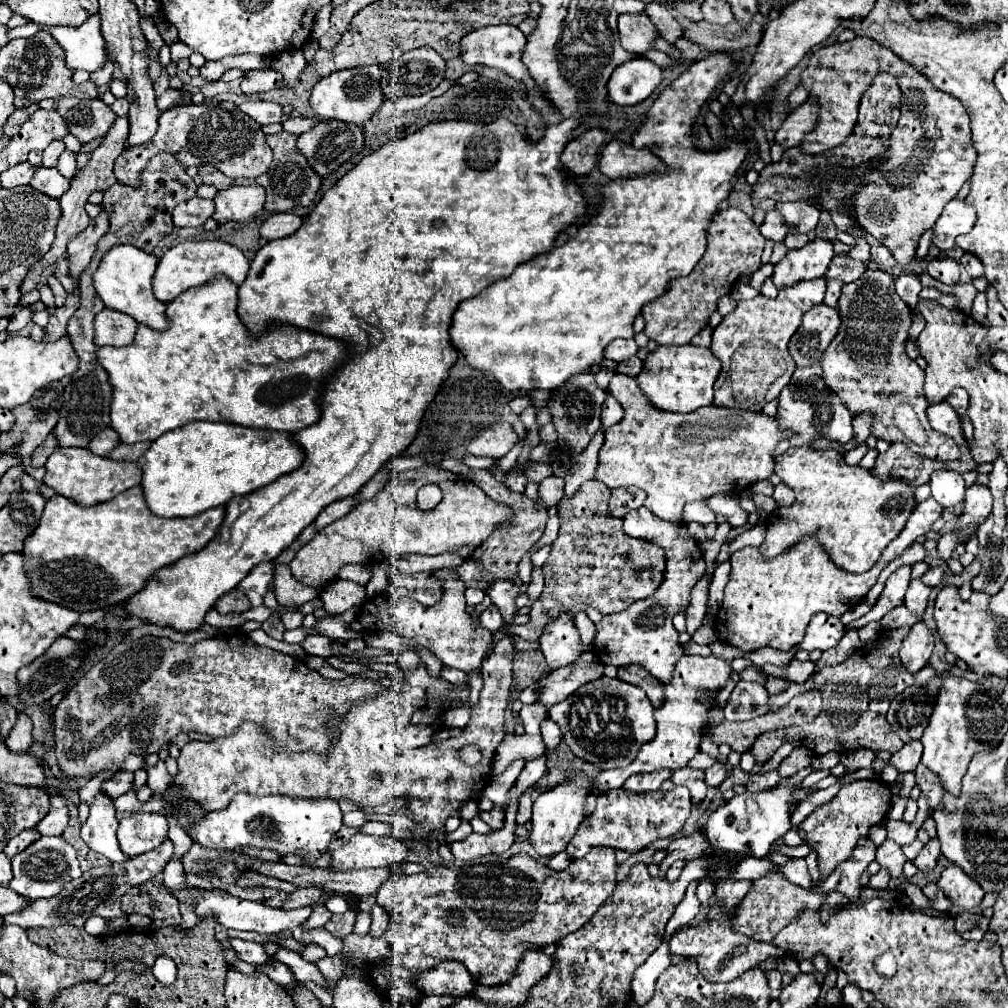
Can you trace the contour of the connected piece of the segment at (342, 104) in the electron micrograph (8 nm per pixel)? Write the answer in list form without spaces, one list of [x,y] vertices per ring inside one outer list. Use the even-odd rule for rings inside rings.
[[[377,65],[371,67],[353,67],[335,71],[327,77],[323,77],[311,91],[311,107],[317,113],[319,119],[339,119],[355,125],[363,125],[383,103],[383,93],[379,87],[381,69]]]

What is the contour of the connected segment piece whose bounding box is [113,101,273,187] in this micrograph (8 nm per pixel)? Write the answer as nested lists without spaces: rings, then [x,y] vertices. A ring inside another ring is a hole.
[[[203,101],[199,105],[177,105],[159,115],[159,127],[151,143],[125,149],[115,161],[115,177],[129,187],[141,185],[141,175],[149,159],[157,153],[173,153],[183,169],[191,165],[215,165],[223,175],[235,177],[259,177],[271,165],[271,147],[265,141],[265,133],[259,123],[245,115],[235,103]]]

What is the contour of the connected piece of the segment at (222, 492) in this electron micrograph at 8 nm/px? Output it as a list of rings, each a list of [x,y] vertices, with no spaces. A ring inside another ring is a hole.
[[[193,421],[155,439],[137,459],[137,467],[143,471],[141,489],[149,511],[157,517],[171,519],[199,515],[225,505],[235,495],[247,495],[295,471],[301,461],[303,451],[291,441],[291,433]]]

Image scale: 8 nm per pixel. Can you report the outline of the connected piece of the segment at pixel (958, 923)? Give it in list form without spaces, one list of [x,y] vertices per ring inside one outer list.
[[[959,911],[955,915],[955,929],[967,941],[983,939],[989,929],[989,919],[977,911]]]

